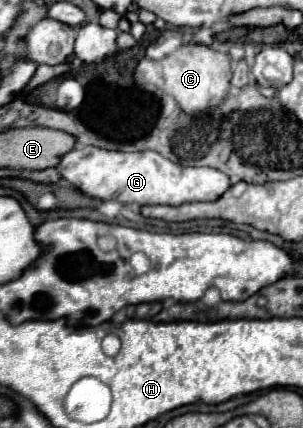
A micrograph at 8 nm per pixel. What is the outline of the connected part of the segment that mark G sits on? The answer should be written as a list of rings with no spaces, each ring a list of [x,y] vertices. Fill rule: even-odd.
[[[96,146],[72,148],[58,162],[58,172],[62,182],[74,186],[78,192],[108,200],[116,198],[122,204],[168,204],[180,206],[182,202],[206,202],[220,198],[228,188],[230,180],[224,172],[214,168],[184,168],[172,164],[158,152],[108,152]]]

